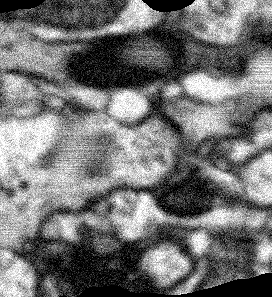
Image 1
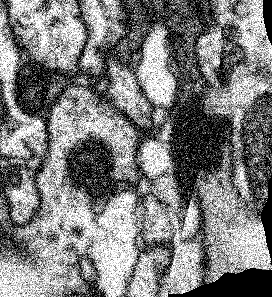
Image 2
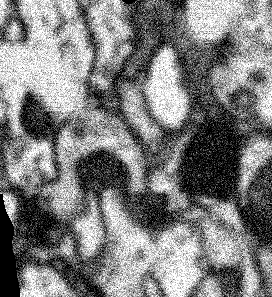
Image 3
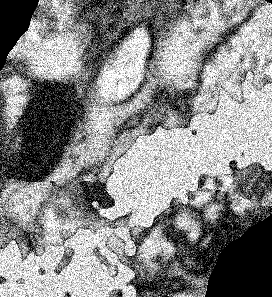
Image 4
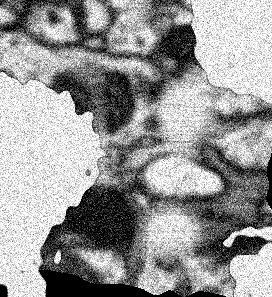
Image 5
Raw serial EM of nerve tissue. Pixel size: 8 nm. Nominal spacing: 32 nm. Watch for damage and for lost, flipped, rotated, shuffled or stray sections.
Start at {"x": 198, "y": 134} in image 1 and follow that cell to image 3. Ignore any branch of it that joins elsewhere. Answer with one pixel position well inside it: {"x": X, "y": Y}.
{"x": 132, "y": 105}

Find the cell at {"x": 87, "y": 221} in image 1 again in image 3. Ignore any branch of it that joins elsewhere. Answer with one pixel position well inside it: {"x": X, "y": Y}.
{"x": 90, "y": 232}

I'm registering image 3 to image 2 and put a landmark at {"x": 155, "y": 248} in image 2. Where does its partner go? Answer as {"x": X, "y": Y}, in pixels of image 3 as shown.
{"x": 224, "y": 270}

